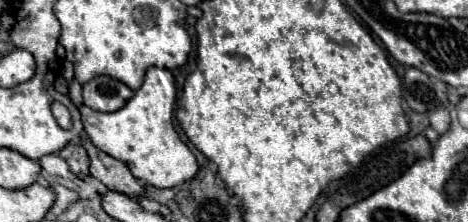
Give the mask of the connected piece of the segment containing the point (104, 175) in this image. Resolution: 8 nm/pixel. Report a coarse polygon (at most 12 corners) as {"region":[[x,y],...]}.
{"region":[[87,136],[93,178],[121,194],[143,194],[143,186],[121,160],[115,160]]}

